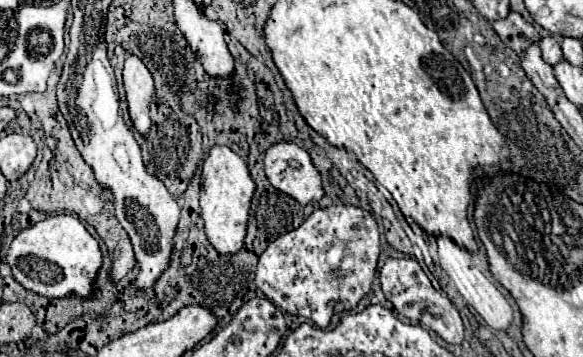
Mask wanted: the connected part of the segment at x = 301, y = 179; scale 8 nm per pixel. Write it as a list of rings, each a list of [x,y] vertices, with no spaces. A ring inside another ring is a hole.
[[[281,140],[265,152],[265,174],[269,182],[307,206],[311,200],[323,198],[321,174],[311,162],[311,156],[295,142]]]

